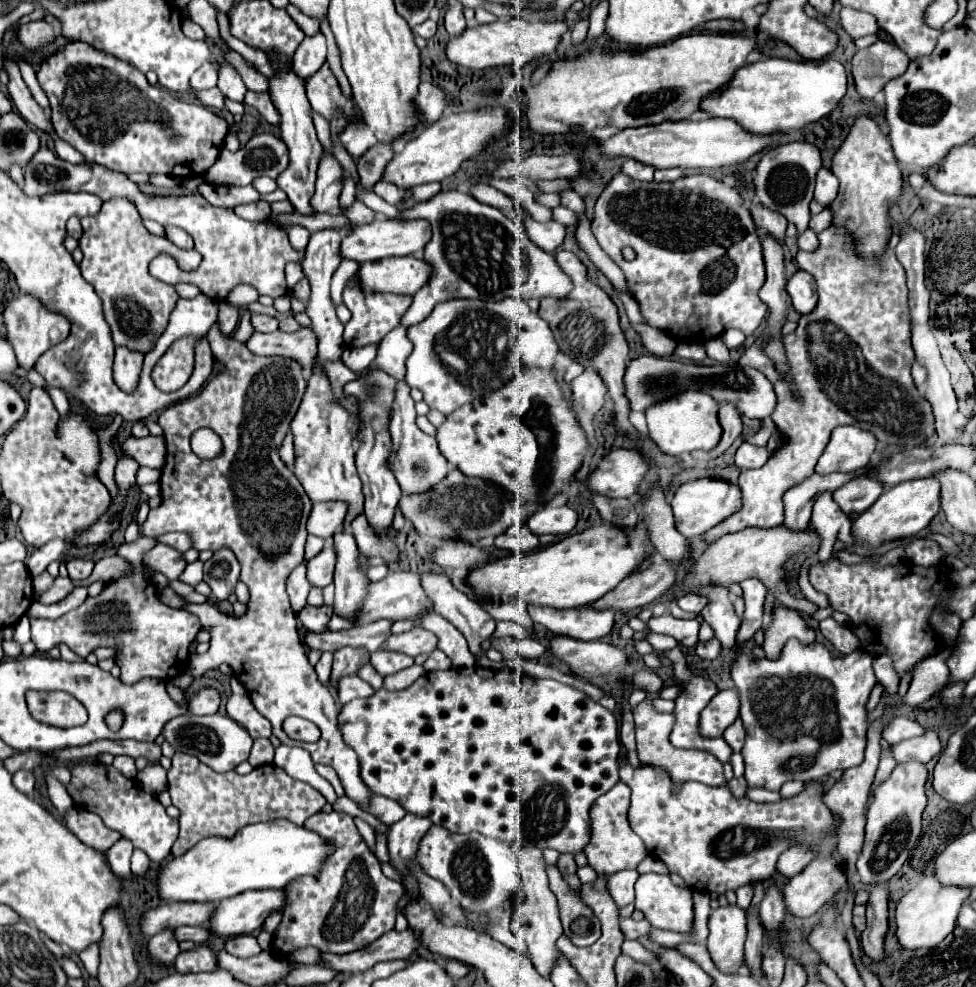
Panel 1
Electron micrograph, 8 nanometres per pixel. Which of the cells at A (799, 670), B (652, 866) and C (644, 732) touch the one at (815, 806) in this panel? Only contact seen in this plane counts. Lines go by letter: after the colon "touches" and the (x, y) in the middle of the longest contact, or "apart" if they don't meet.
A: touches (813, 780)
B: touches (660, 861)
C: touches (683, 781)

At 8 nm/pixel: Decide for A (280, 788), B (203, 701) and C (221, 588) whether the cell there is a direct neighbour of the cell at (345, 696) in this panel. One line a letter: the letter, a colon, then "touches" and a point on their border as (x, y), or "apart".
A: apart
B: apart
C: apart

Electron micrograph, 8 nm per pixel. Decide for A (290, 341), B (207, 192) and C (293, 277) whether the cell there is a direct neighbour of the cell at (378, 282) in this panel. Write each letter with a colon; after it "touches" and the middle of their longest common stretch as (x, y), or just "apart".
A: apart
B: apart
C: apart

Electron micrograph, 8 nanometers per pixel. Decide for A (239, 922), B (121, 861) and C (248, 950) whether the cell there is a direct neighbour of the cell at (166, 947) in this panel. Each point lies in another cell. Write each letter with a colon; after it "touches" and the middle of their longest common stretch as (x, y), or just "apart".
A: apart
B: apart
C: apart

